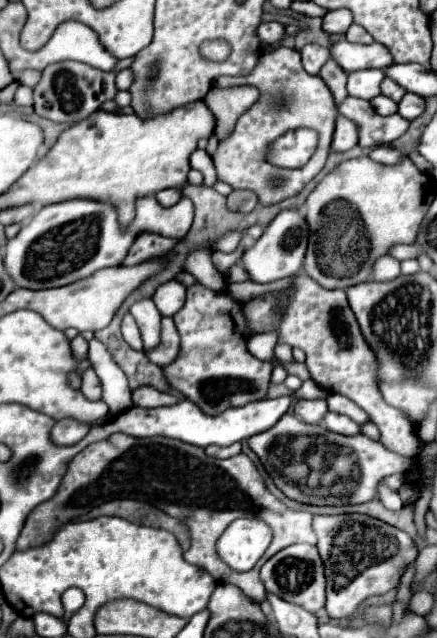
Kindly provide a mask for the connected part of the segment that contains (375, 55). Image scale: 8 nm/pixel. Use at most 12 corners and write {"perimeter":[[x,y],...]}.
{"perimeter":[[339,40],[333,60],[347,72],[389,68],[391,52],[373,44]]}

